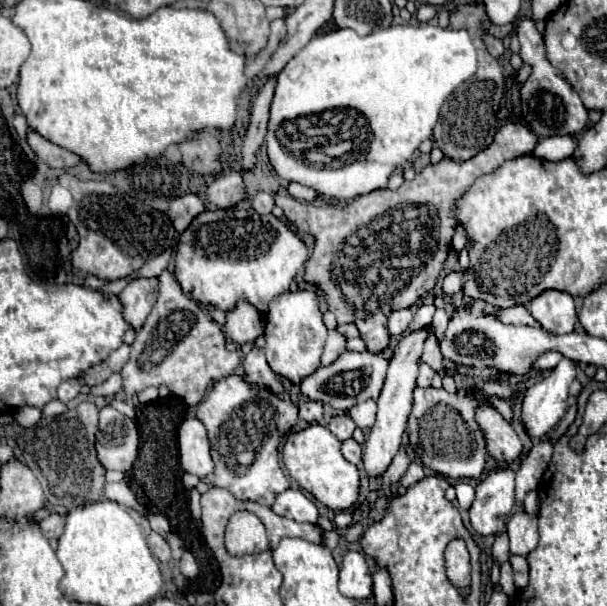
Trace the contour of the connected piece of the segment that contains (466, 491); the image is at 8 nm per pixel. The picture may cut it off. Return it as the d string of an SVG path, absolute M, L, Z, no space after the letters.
M458 481L456 485L456 495L458 495L458 503L462 509L470 509L472 501L474 501L474 487L468 481Z

